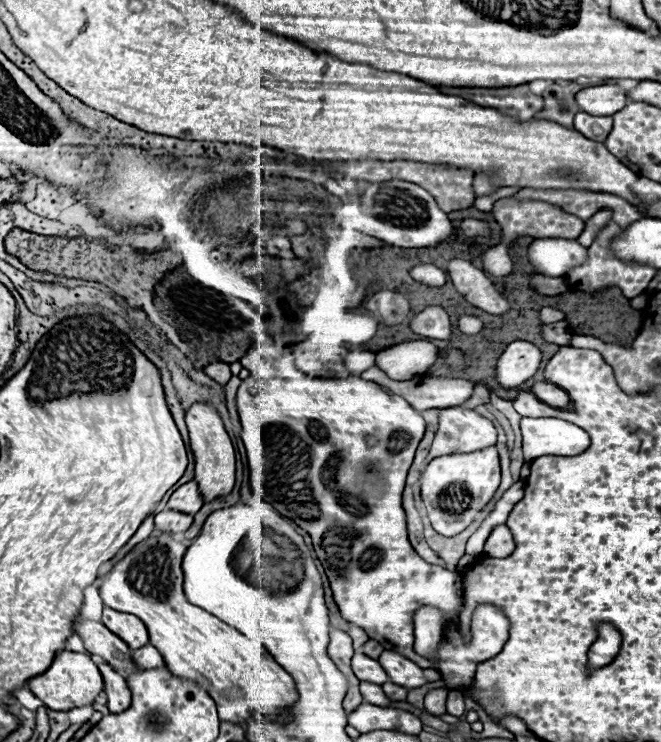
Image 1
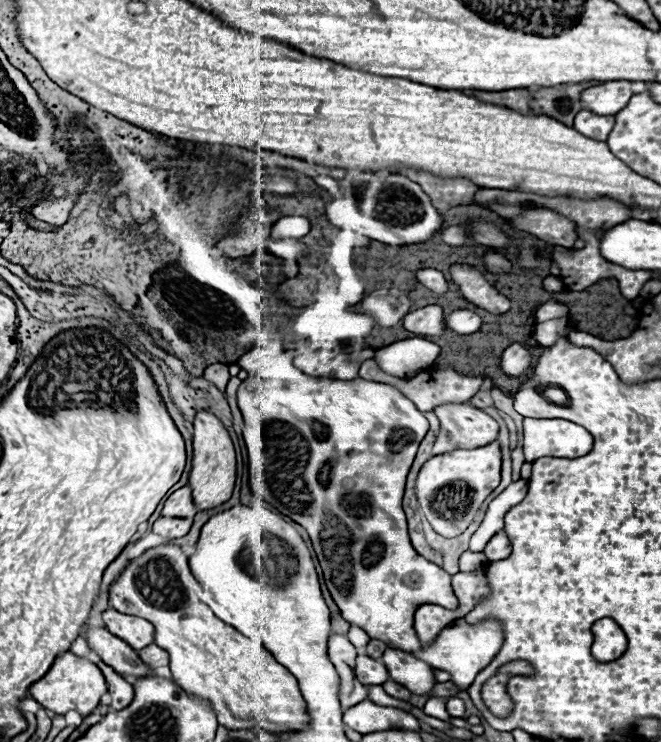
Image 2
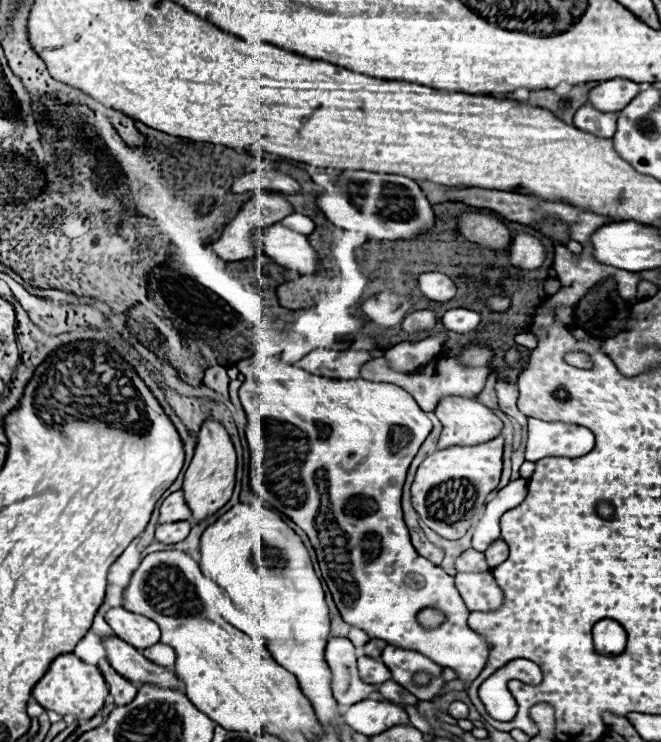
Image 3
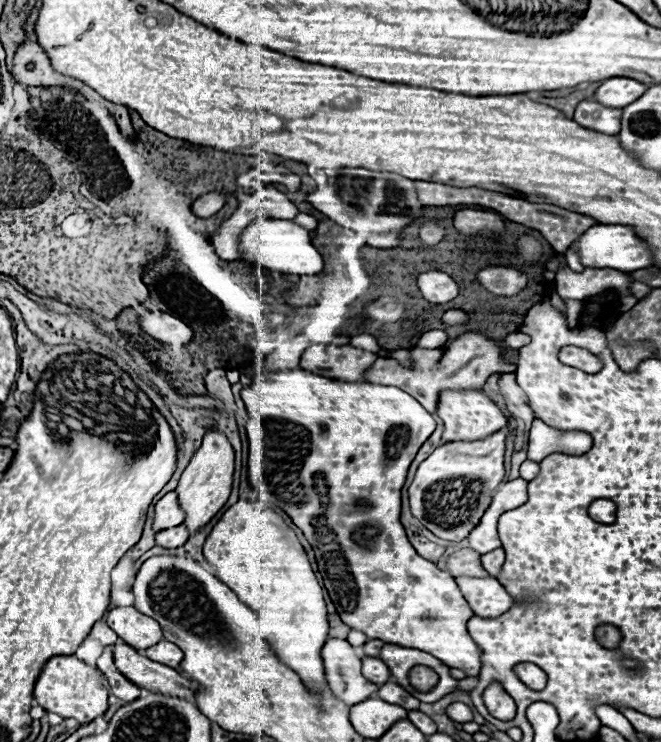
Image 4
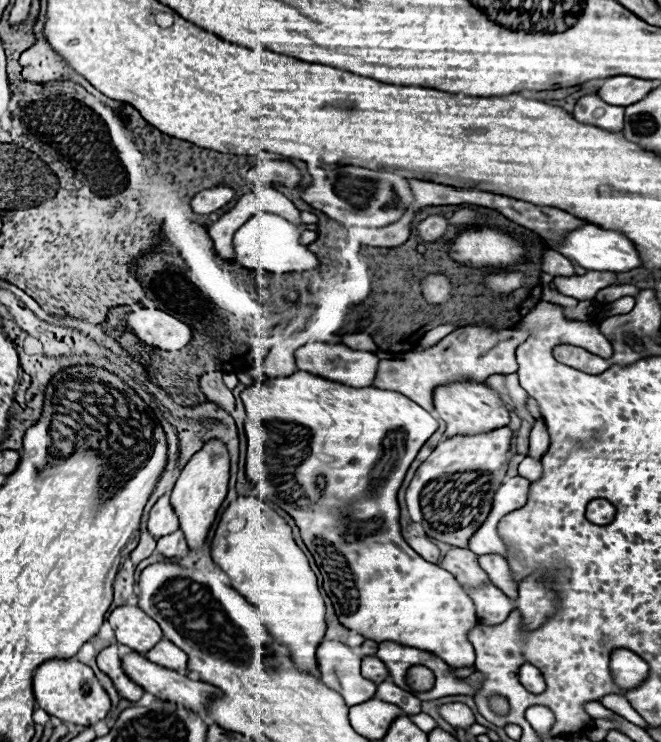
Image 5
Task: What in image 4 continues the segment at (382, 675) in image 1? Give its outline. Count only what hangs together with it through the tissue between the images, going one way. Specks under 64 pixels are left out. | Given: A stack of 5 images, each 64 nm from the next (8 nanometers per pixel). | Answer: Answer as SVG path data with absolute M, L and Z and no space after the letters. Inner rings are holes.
M362 658L362 676L374 684L384 684L390 680L388 668L384 666L384 662L380 662L380 658Z

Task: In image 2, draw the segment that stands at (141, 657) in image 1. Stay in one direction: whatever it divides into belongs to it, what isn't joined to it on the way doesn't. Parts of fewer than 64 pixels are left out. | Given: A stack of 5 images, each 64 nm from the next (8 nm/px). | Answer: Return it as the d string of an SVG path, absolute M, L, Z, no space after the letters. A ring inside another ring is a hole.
M150 644L150 646L142 648L142 650L138 650L138 654L140 654L140 658L144 658L144 662L148 662L148 666L160 668L160 666L168 666L170 664L168 652L164 648L156 646L156 644Z

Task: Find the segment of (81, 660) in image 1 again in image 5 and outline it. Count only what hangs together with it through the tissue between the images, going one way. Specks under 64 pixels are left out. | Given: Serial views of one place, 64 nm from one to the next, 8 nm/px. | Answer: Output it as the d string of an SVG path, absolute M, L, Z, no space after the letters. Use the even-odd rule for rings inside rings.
M48 660L34 674L34 696L42 710L62 722L80 726L94 726L110 712L110 698L94 676L94 670L74 660Z

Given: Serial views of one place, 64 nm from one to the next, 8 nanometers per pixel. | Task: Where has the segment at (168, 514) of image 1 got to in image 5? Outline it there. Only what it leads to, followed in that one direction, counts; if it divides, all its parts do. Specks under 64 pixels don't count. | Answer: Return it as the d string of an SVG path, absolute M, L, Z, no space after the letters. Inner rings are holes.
M178 530L178 532L172 532L164 538L158 540L158 548L156 548L164 558L172 560L172 558L184 558L188 556L188 544L186 544L186 538L184 534Z

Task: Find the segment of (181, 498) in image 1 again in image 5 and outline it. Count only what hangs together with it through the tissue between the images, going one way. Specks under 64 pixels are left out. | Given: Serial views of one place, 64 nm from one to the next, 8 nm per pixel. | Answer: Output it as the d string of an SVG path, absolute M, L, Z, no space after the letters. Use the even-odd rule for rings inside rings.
M160 496L148 516L148 532L158 540L178 530L178 518L170 506L170 496Z

